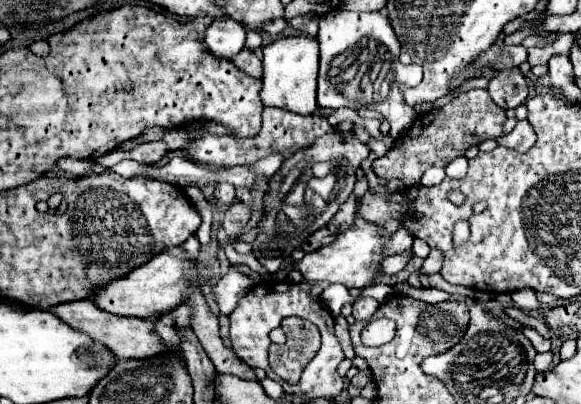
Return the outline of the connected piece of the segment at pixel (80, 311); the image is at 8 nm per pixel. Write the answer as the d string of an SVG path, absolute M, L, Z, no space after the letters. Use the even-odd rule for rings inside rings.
M79 299L77 303L65 303L49 309L53 315L69 323L73 329L85 331L95 341L107 345L117 359L151 359L151 355L161 355L165 347L161 347L161 339L157 331L153 331L153 319L141 319L141 317L117 317L113 313L101 311L95 307L89 299Z

